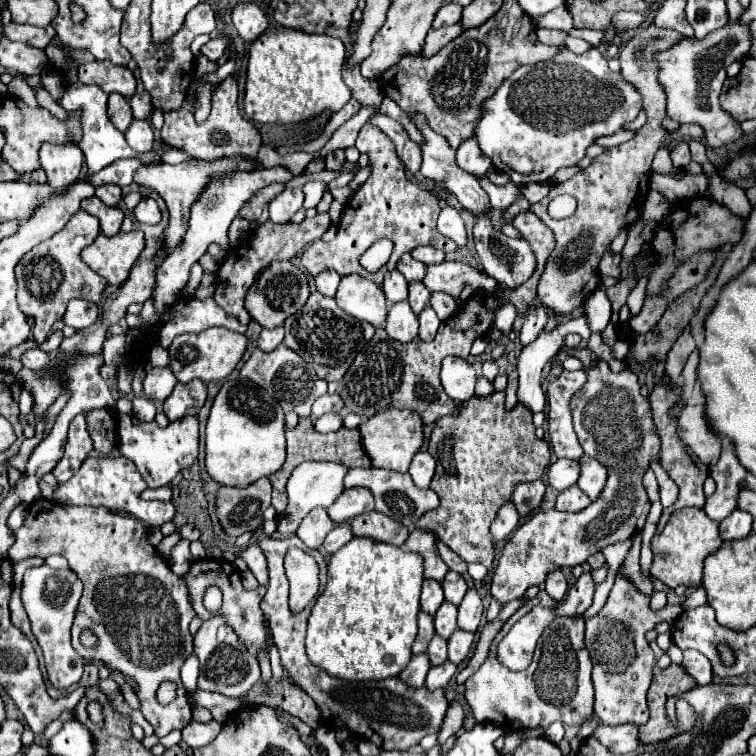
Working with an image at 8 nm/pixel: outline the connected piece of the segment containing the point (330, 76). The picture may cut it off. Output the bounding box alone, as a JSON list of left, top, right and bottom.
[244,28,350,124]

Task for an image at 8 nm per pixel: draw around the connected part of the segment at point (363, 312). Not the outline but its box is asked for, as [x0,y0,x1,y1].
[334,274,386,328]

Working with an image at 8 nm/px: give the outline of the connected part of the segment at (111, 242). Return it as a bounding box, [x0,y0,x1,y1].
[82,230,144,286]

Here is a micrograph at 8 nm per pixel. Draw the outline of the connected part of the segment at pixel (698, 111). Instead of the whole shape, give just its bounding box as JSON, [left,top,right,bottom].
[654,20,750,148]

